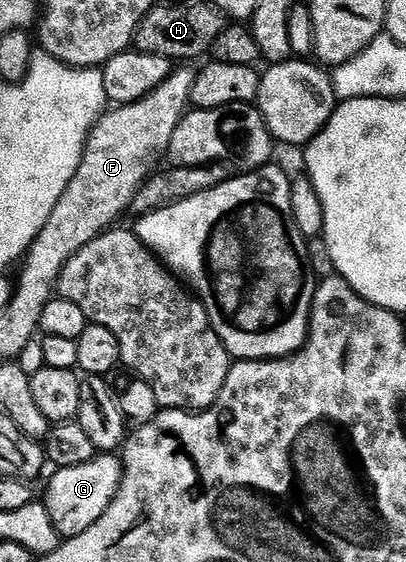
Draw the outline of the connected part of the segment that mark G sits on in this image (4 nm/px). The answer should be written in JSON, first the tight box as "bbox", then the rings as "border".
{"bbox":[44,452,122,539],"border":[[[99,452],[88,463],[76,467],[55,468],[46,485],[44,504],[59,538],[65,539],[88,531],[104,511],[116,499],[116,491],[122,482],[122,458],[114,453]]]}

